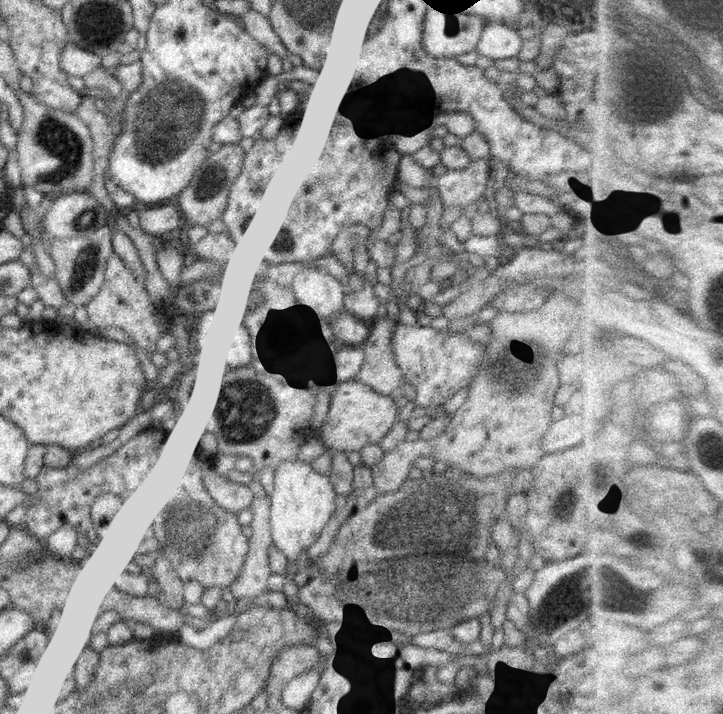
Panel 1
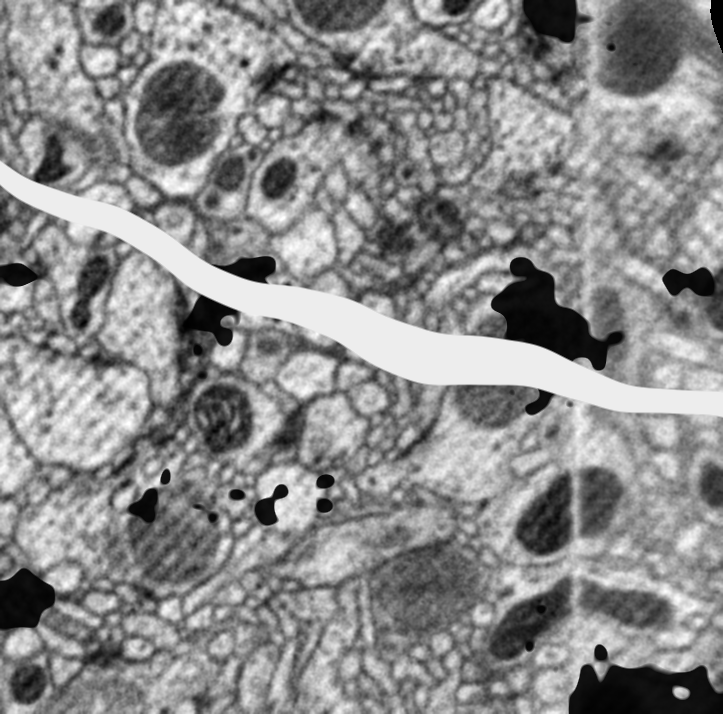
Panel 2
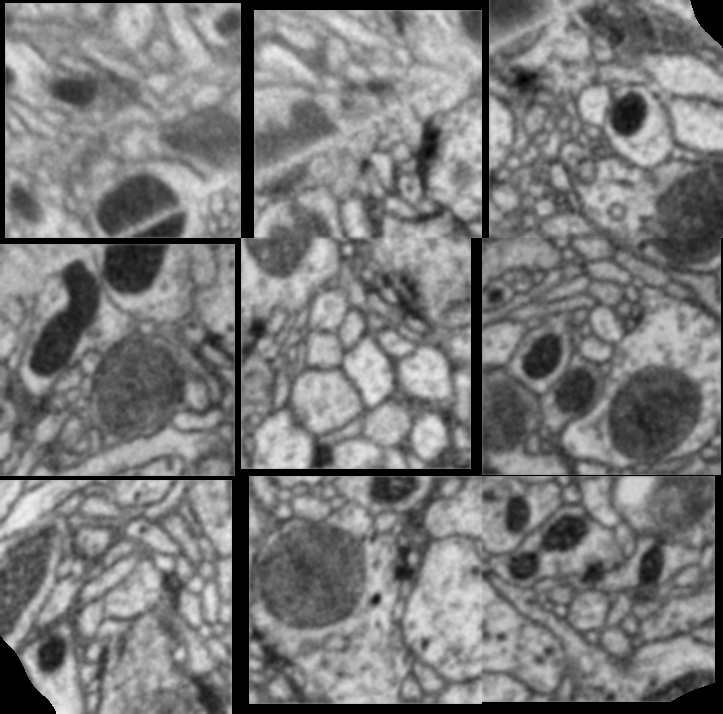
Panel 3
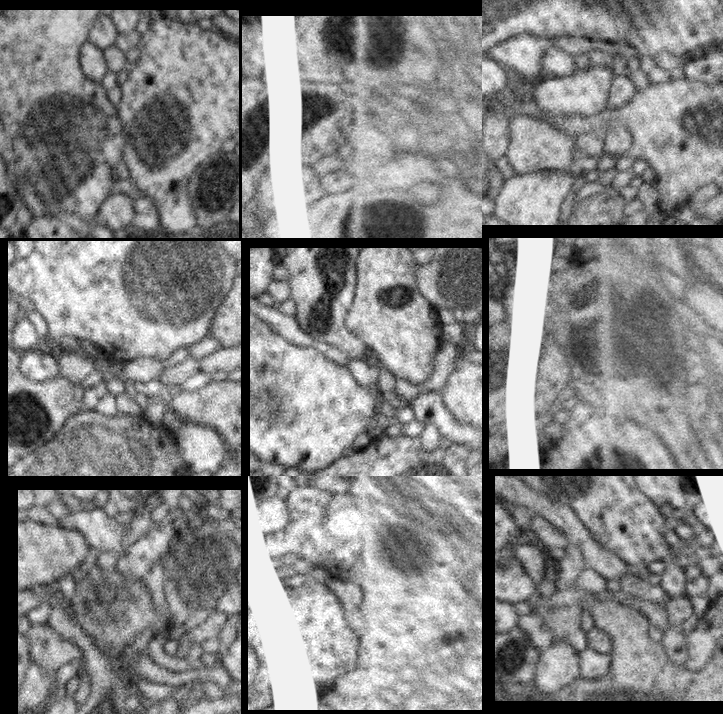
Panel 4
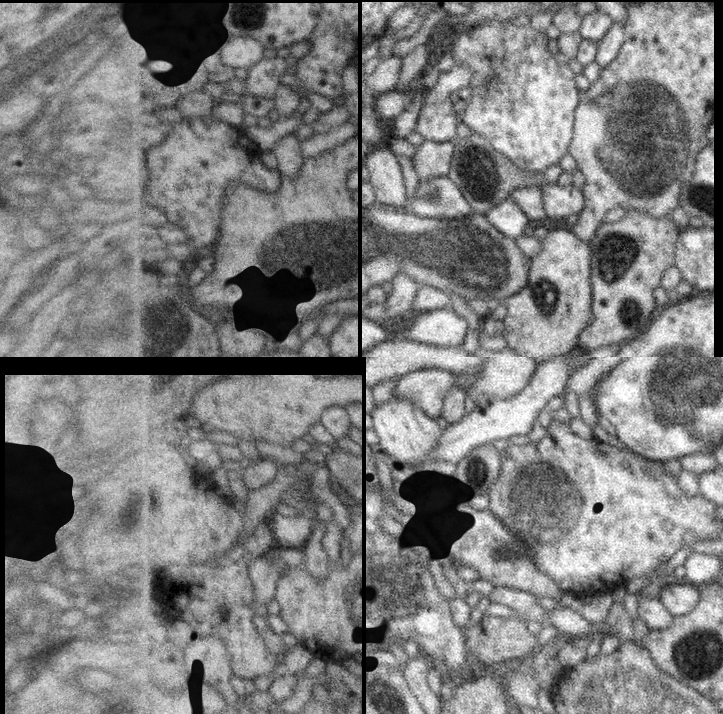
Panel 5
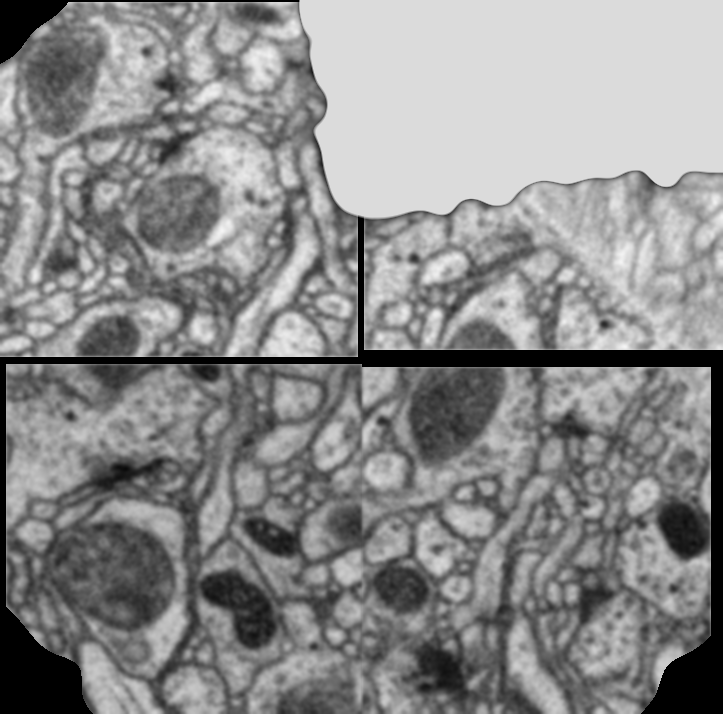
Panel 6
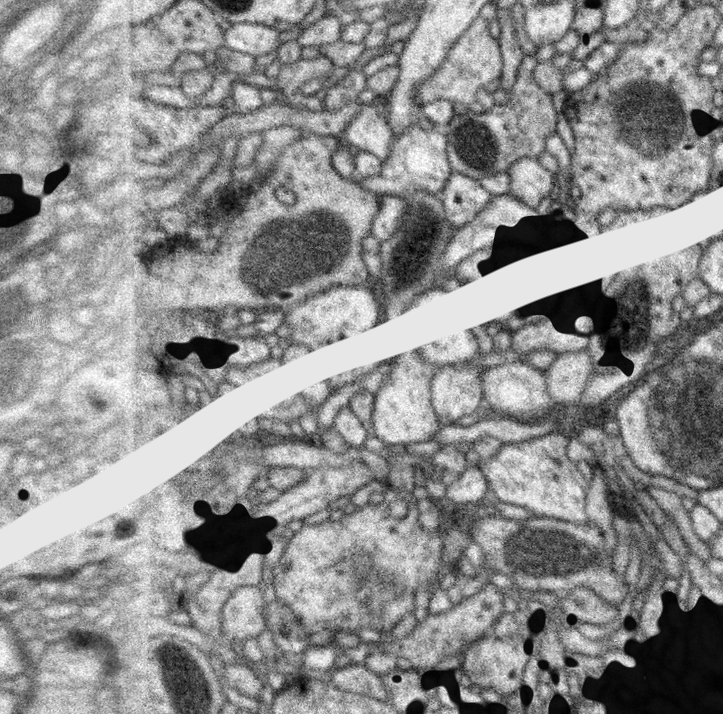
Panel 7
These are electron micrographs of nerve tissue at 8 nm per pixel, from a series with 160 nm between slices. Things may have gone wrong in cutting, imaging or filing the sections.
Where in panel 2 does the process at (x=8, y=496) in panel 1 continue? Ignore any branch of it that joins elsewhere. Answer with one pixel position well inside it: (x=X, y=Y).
(x=1, y=516)

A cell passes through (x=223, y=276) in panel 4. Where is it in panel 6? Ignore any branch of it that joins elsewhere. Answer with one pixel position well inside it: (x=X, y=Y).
(x=59, y=444)

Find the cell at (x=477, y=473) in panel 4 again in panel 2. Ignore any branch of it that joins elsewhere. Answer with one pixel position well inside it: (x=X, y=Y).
(x=224, y=497)

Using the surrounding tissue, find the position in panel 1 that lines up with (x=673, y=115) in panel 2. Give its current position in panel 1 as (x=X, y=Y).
(x=678, y=152)

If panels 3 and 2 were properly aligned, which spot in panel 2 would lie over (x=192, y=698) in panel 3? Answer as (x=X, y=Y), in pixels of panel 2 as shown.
(x=125, y=673)

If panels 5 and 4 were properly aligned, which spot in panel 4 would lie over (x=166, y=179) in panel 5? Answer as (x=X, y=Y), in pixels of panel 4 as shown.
(x=341, y=645)

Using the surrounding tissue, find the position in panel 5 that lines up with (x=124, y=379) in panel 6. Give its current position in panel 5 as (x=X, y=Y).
(x=545, y=521)

